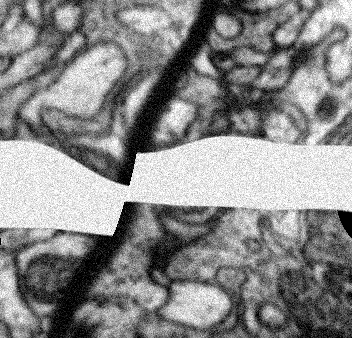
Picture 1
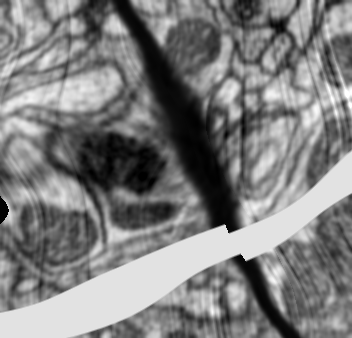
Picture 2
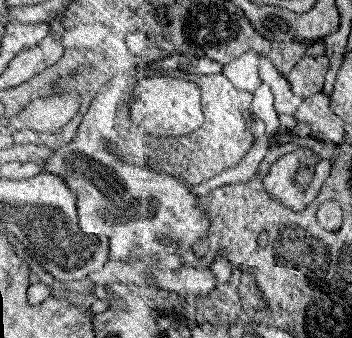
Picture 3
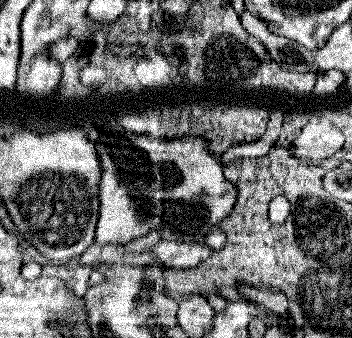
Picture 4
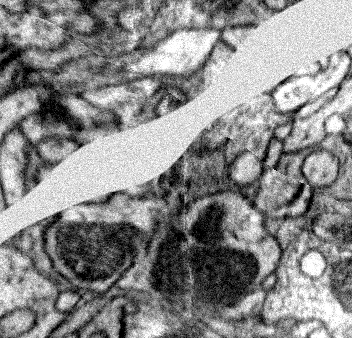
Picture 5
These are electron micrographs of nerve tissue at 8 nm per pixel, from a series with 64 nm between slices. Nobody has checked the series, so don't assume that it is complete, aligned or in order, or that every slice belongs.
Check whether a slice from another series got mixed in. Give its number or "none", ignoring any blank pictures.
none

